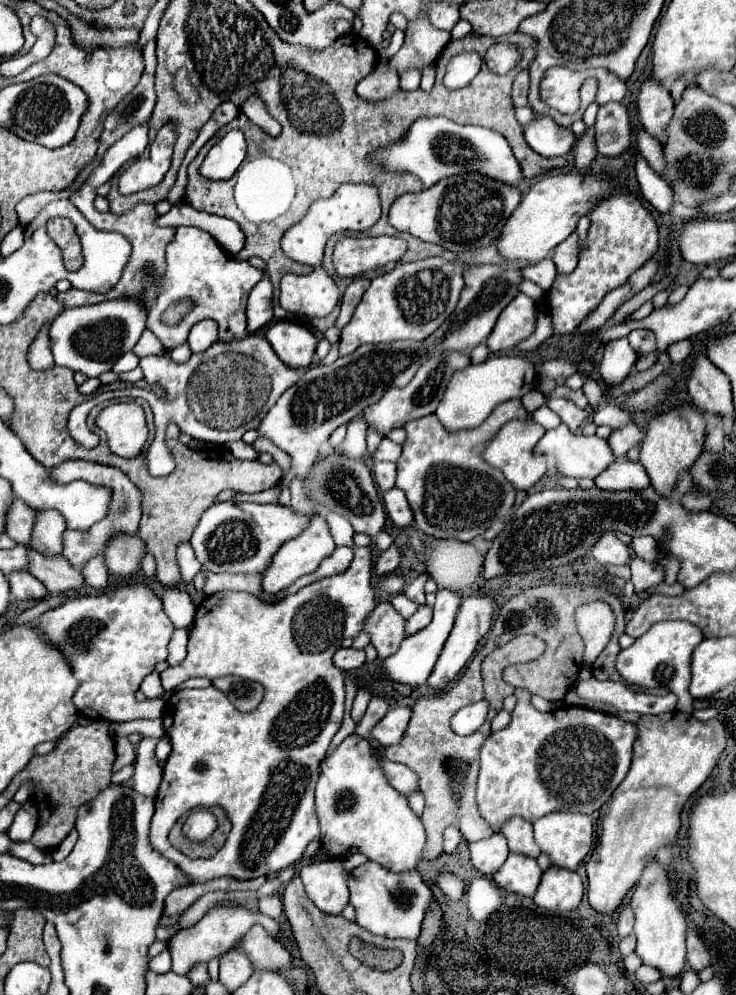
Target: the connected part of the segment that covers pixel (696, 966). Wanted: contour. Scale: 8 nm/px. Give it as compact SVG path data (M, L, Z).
M690 930L690 932L688 932L686 944L688 944L688 954L686 954L688 966L690 966L692 970L696 970L696 972L704 970L704 968L710 964L710 952L708 952L706 944L702 942L702 938L698 936L696 930Z

